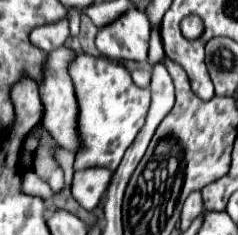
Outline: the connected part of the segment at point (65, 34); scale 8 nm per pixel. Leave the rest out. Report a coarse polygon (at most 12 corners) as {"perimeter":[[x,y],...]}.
{"perimeter":[[66,19],[36,27],[30,41],[46,53],[70,36]]}

